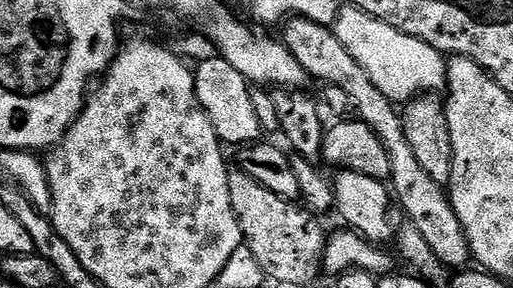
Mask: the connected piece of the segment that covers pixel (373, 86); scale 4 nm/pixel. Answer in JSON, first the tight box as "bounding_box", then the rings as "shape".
{"bounding_box":[282,16,472,270],"shape":[[[294,16],[282,22],[282,29],[283,44],[301,63],[308,78],[312,82],[323,81],[324,86],[341,87],[341,91],[349,95],[354,116],[370,126],[381,139],[381,143],[385,143],[385,151],[391,164],[389,185],[398,208],[400,205],[404,215],[407,216],[404,218],[413,227],[417,227],[417,231],[421,231],[433,255],[437,255],[437,259],[441,259],[441,263],[447,266],[448,270],[462,270],[472,260],[472,255],[467,236],[461,227],[461,219],[457,219],[457,211],[453,211],[448,190],[439,185],[437,179],[432,179],[413,156],[409,139],[405,139],[405,127],[400,110],[385,96],[381,87],[377,87],[377,83],[369,79],[369,71],[365,71],[365,67],[361,67],[361,63],[357,63],[357,59],[349,55],[345,43],[337,39],[332,26],[322,25],[308,17]]]}

